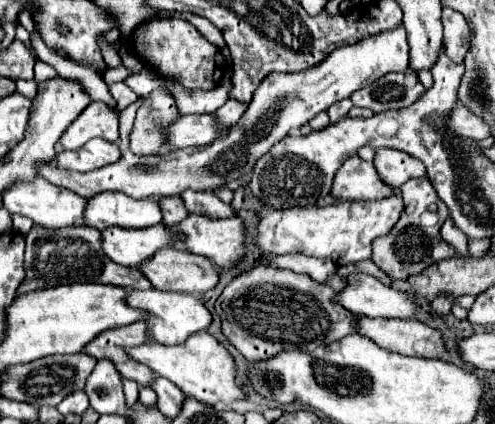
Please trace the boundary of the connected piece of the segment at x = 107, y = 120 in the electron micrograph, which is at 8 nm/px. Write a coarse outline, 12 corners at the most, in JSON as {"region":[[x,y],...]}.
{"region":[[90,102],[66,128],[60,146],[78,150],[92,138],[118,142],[118,114]]}

